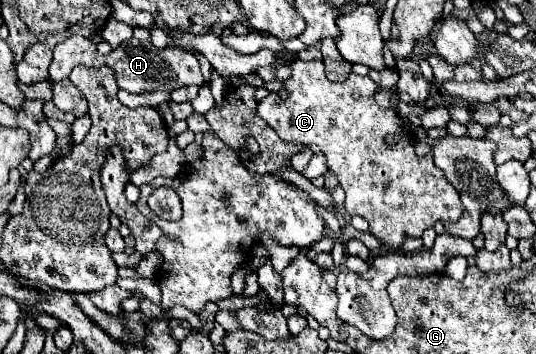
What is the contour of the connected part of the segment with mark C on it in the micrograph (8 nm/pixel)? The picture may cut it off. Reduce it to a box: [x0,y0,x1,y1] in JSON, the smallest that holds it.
[258,59,462,249]

